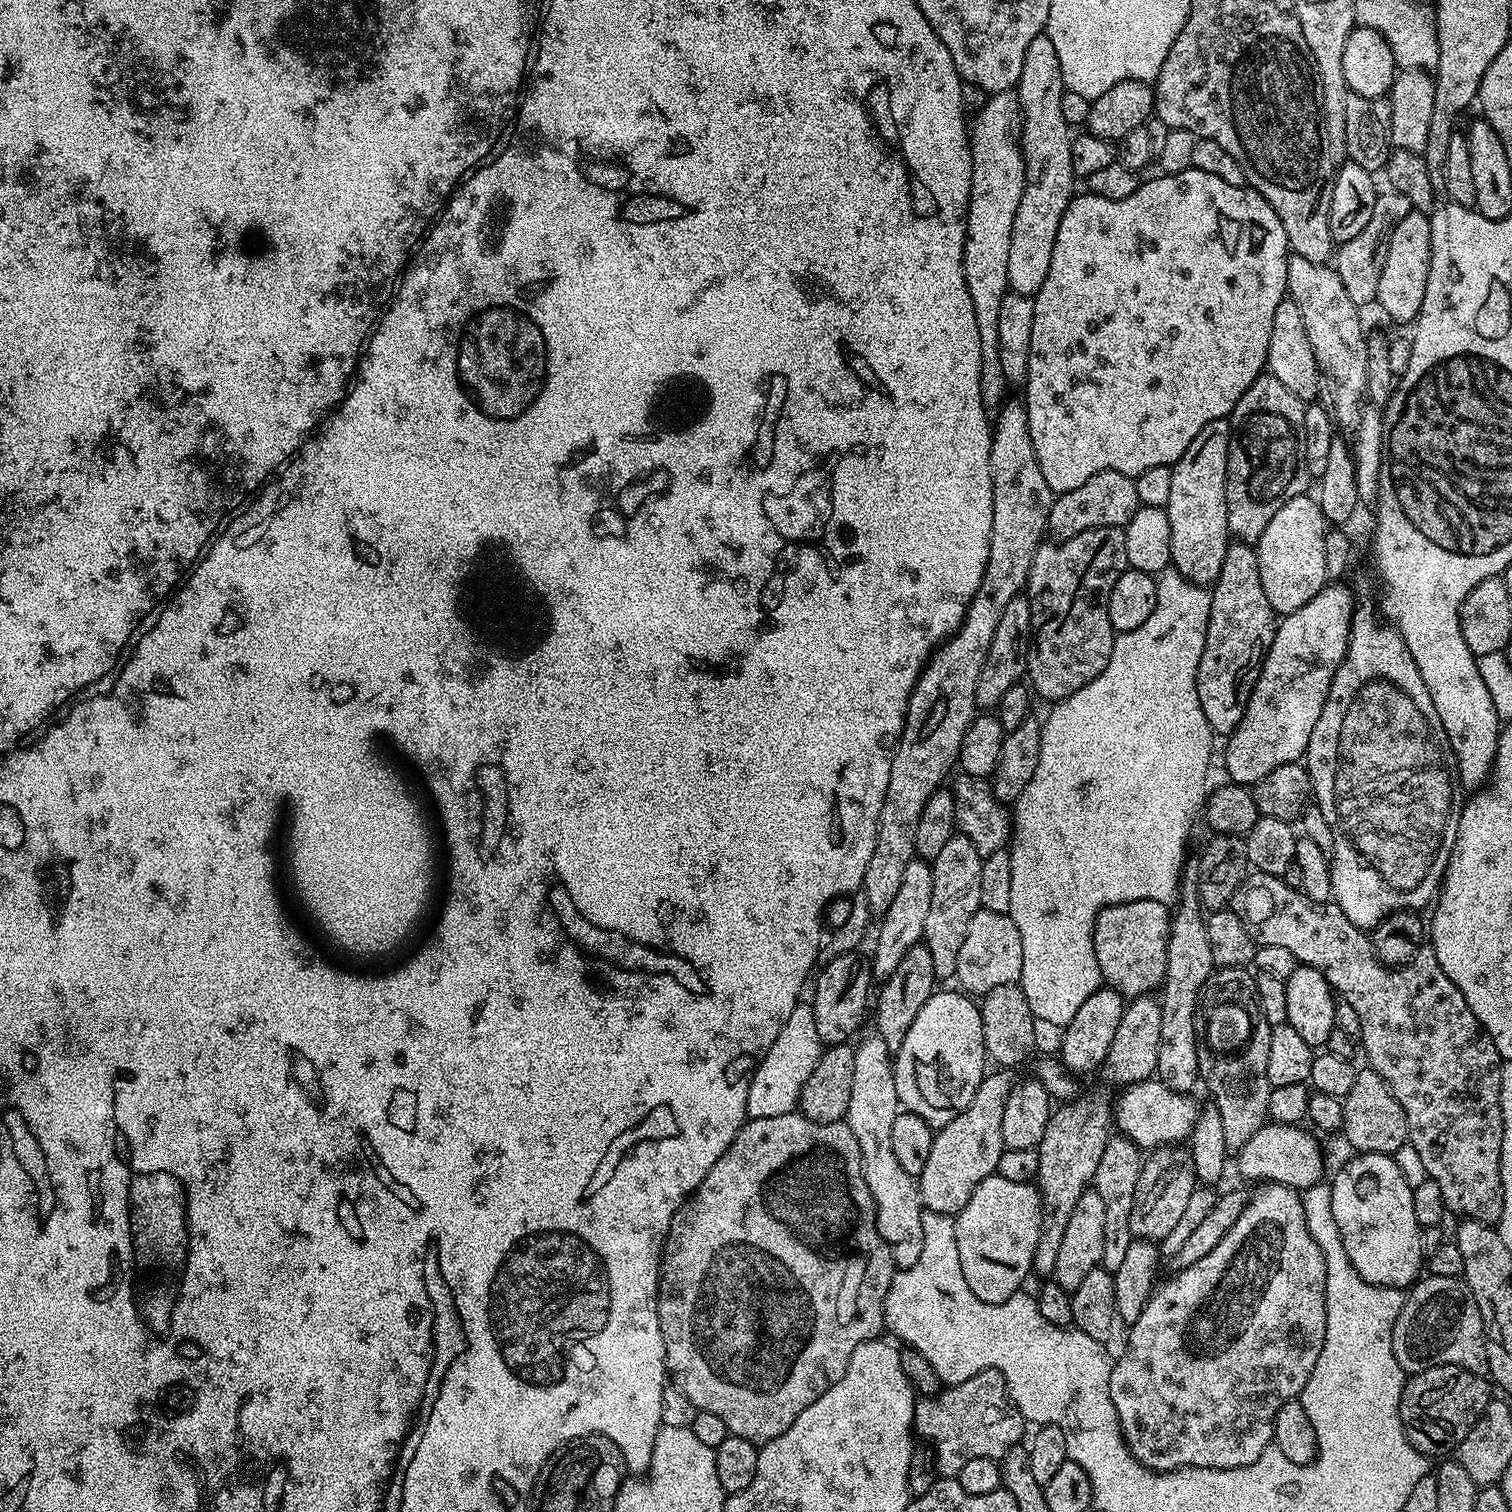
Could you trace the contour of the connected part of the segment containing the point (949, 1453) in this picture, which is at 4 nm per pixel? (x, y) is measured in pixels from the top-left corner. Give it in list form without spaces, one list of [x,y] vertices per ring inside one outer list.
[[[982,1370],[966,1382],[945,1387],[931,1398],[917,1399],[914,1432],[936,1452],[936,1470],[941,1477],[955,1478],[970,1458],[999,1461],[1017,1447],[1024,1436],[1026,1421],[1008,1397],[1000,1372]]]

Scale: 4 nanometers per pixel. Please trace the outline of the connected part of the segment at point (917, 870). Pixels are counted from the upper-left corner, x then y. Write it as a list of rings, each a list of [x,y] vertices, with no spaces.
[[[913,858],[906,862],[906,870],[902,870],[902,882],[898,886],[898,894],[894,902],[890,902],[890,910],[879,917],[880,929],[876,932],[876,945],[872,948],[870,963],[872,975],[877,981],[883,982],[894,974],[898,962],[906,955],[910,946],[921,943],[926,930],[926,914],[930,910],[930,894],[934,894],[934,874],[929,861]]]

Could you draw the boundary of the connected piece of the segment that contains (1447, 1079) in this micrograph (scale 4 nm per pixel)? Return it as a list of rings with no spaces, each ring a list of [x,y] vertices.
[[[1255,870],[1249,871],[1244,881],[1238,886],[1238,890],[1234,890],[1230,910],[1234,914],[1238,914],[1238,918],[1242,918],[1242,926],[1246,926],[1250,938],[1255,940],[1257,945],[1282,946],[1286,950],[1290,950],[1290,954],[1294,954],[1294,958],[1301,965],[1321,972],[1339,999],[1350,1002],[1350,1006],[1354,1006],[1360,1023],[1358,1044],[1362,1049],[1362,1056],[1364,1052],[1365,1058],[1368,1059],[1365,1060],[1367,1067],[1373,1068],[1384,1079],[1386,1086],[1390,1086],[1394,1098],[1398,1098],[1398,1106],[1402,1106],[1402,1110],[1406,1110],[1408,1139],[1414,1146],[1414,1150],[1418,1150],[1418,1155],[1422,1157],[1422,1166],[1426,1166],[1428,1178],[1438,1182],[1439,1188],[1442,1189],[1445,1209],[1449,1213],[1457,1212],[1457,1217],[1460,1218],[1495,1225],[1502,1214],[1502,1202],[1504,1201],[1504,1187],[1500,1173],[1502,1138],[1504,1137],[1504,1119],[1500,1109],[1500,1066],[1502,1061],[1490,1034],[1486,1034],[1486,1030],[1480,1025],[1478,1018],[1474,1018],[1474,1010],[1470,1010],[1470,1006],[1466,1006],[1466,998],[1462,998],[1462,990],[1458,990],[1458,986],[1454,986],[1454,982],[1450,982],[1450,978],[1446,978],[1446,970],[1442,970],[1442,962],[1438,962],[1434,950],[1430,946],[1422,946],[1416,951],[1409,964],[1403,966],[1384,964],[1376,956],[1371,935],[1365,929],[1354,926],[1354,922],[1350,922],[1350,918],[1346,918],[1346,914],[1342,914],[1342,910],[1337,904],[1314,902],[1304,895],[1301,889],[1286,886],[1286,882],[1281,880],[1281,877]]]

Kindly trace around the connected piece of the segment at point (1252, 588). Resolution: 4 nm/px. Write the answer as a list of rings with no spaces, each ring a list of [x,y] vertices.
[[[1229,543],[1222,570],[1210,591],[1210,622],[1202,662],[1198,662],[1196,689],[1202,714],[1206,714],[1213,733],[1230,734],[1242,722],[1252,687],[1260,677],[1264,654],[1272,645],[1278,616],[1266,602],[1266,590],[1262,590],[1262,578],[1258,578],[1256,549],[1251,544]]]

